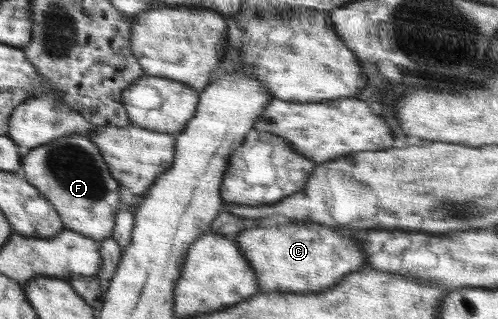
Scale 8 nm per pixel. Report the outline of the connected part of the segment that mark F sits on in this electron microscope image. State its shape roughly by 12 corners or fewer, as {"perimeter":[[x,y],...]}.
{"perimeter":[[86,135],[22,156],[66,230],[111,238],[120,182]]}

